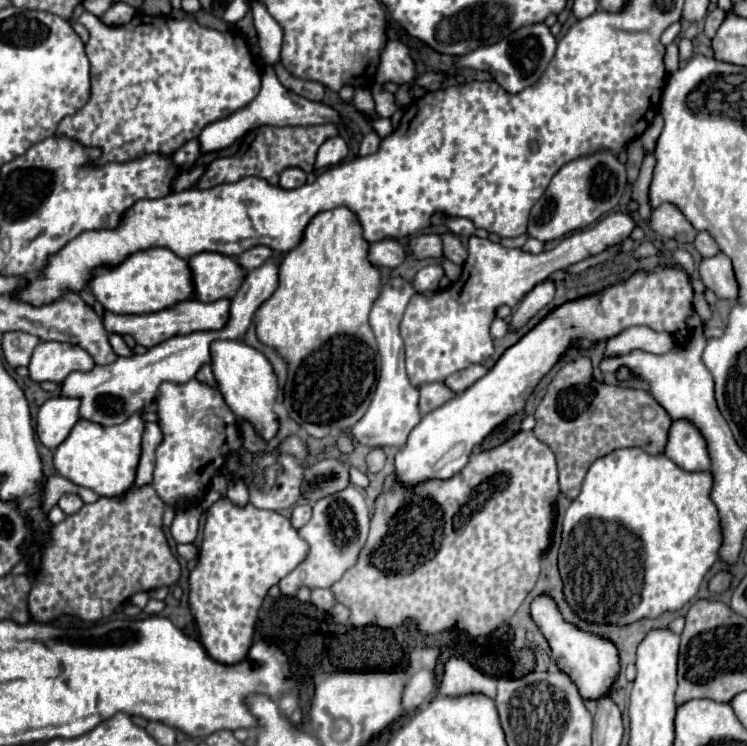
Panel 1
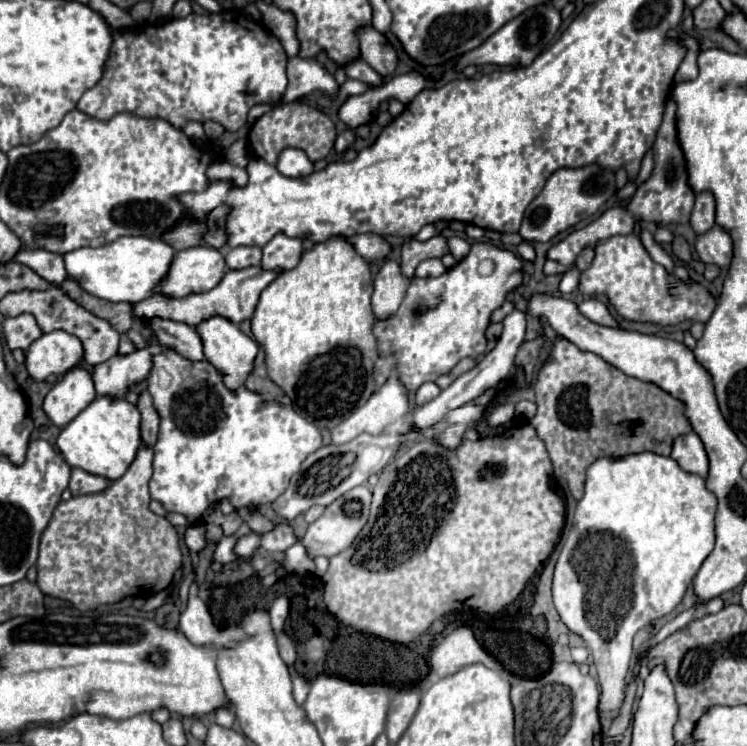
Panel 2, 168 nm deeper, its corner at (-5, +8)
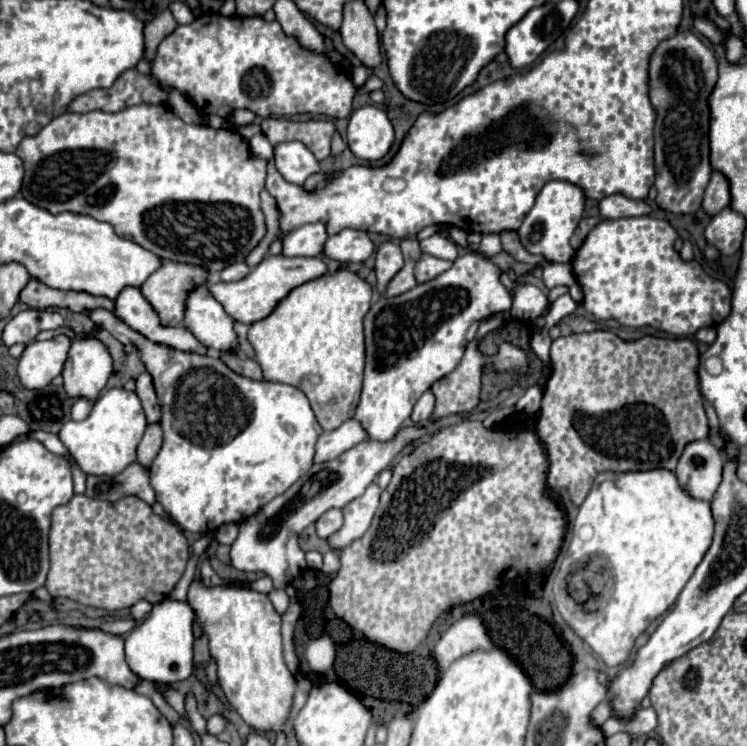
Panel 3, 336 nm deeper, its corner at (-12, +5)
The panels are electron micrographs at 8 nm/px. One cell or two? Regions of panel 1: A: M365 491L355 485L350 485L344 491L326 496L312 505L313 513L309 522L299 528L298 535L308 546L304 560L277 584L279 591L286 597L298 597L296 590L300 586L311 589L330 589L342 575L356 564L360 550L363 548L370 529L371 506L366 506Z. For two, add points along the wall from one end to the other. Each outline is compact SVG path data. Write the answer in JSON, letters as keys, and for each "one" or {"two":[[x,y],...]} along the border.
{"A":"one"}

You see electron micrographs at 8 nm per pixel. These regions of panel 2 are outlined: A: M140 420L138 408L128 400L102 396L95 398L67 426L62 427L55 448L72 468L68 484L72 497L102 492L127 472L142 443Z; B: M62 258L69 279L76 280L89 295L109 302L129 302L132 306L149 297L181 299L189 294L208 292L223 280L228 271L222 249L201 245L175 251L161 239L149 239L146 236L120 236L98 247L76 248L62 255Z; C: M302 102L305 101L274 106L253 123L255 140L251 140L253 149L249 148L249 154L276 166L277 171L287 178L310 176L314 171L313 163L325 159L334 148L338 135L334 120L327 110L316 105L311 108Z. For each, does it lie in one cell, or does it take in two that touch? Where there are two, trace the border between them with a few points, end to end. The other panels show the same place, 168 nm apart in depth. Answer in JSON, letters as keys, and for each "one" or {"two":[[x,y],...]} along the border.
{"A":{"two":[[72,469],[80,467],[90,473],[112,480]]},"B":{"two":[[176,251],[169,262],[168,270],[153,288],[152,293],[154,296]]},"C":{"two":[[313,162],[300,149],[289,147],[278,156],[276,167]]}}

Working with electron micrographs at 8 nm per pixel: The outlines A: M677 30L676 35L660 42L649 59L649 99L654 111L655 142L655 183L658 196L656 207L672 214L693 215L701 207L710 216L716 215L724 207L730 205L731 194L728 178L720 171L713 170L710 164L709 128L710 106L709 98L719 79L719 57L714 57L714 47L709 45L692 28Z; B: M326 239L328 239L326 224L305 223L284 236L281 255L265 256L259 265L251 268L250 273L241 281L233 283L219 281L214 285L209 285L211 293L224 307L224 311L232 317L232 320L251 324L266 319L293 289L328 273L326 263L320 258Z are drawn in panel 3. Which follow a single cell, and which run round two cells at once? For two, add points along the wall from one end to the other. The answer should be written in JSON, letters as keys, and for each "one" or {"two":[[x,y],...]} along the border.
{"A":{"two":[[713,170],[705,186],[701,206]]},"B":{"two":[[281,254],[286,256],[319,256]]}}

